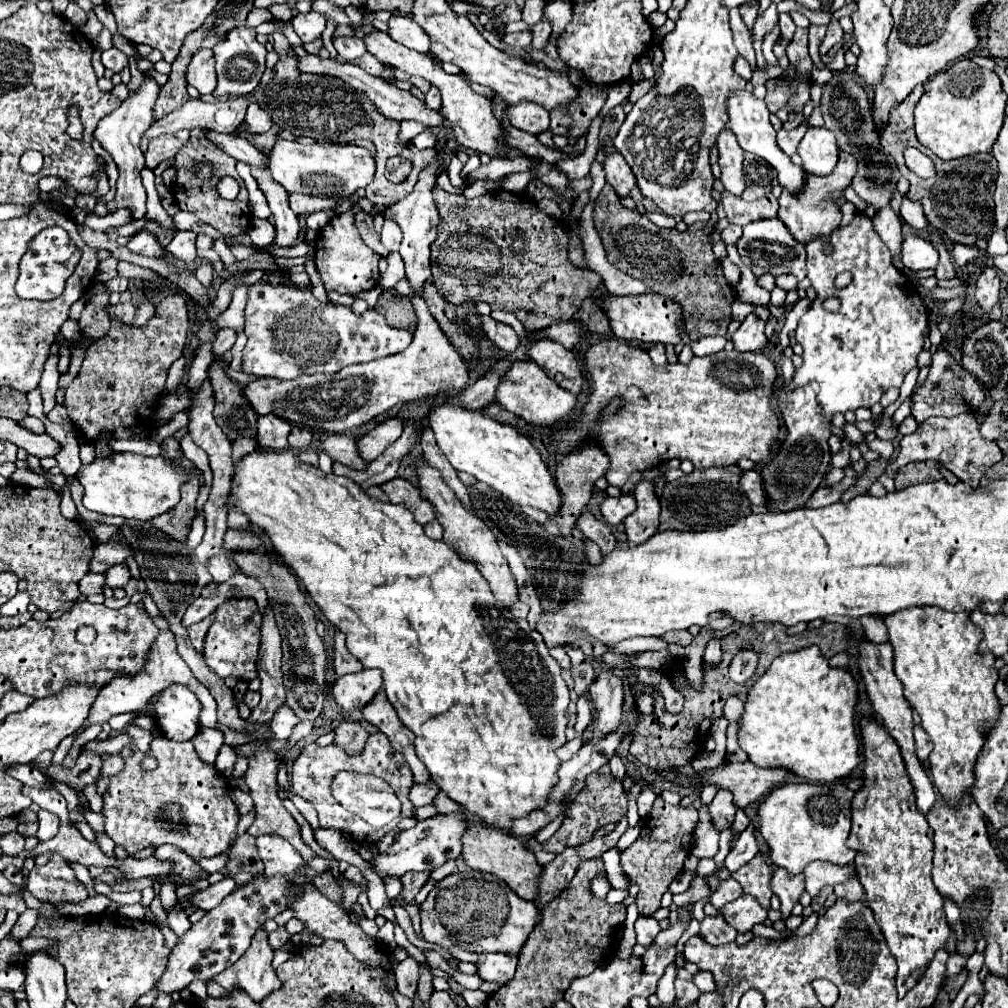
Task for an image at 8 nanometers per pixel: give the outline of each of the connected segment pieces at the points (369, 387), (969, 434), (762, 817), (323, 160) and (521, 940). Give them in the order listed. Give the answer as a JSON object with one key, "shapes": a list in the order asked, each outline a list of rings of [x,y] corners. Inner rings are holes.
{"shapes":[[[[413,295],[411,303],[417,311],[419,323],[413,341],[405,351],[387,355],[385,359],[343,367],[337,375],[299,375],[291,381],[257,379],[243,389],[251,409],[255,409],[257,415],[273,413],[297,427],[309,429],[311,433],[313,429],[319,429],[325,435],[333,435],[359,427],[397,403],[421,401],[437,393],[461,389],[469,381],[465,361],[439,329],[439,323],[429,313],[425,301],[419,295]]],[[[955,415],[955,417],[929,417],[923,423],[919,423],[917,431],[911,435],[905,435],[899,443],[901,451],[897,459],[893,459],[887,465],[887,475],[893,477],[899,467],[913,463],[913,461],[927,461],[933,459],[953,471],[963,483],[969,483],[971,487],[979,485],[979,479],[985,475],[985,471],[1001,461],[1001,449],[997,443],[989,443],[987,439],[981,439],[979,425],[975,421],[975,415]]],[[[797,783],[773,789],[757,807],[757,831],[769,845],[771,865],[783,867],[789,873],[801,873],[807,863],[821,859],[835,865],[847,865],[853,861],[855,853],[845,847],[851,809],[847,793],[837,789],[837,785],[815,785]]],[[[277,141],[269,155],[269,171],[273,179],[277,179],[277,183],[281,183],[289,193],[307,193],[315,197],[341,199],[353,195],[357,189],[365,189],[373,181],[375,161],[365,147],[357,147],[357,145],[321,145],[321,143],[301,145],[295,141]]],[[[473,869],[457,871],[437,881],[421,905],[423,939],[441,947],[461,947],[475,953],[513,953],[517,955],[539,921],[533,901],[521,899],[509,885],[495,875]],[[441,915],[443,923],[441,923]],[[449,915],[449,919],[447,919]]]]}

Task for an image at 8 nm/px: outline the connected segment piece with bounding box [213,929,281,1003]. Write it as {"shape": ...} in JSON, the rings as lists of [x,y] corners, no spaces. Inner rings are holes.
{"shape":[[[259,929],[253,937],[253,943],[245,955],[233,967],[225,969],[221,975],[213,977],[225,991],[241,989],[245,991],[255,1003],[261,1003],[269,993],[281,987],[279,977],[271,967],[273,949],[267,943],[267,933]]]}

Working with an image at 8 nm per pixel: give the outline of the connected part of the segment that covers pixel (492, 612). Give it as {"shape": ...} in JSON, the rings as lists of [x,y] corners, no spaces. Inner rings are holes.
{"shape":[[[255,451],[255,453],[249,453],[239,465],[235,465],[233,487],[231,487],[227,507],[231,505],[245,511],[253,529],[269,535],[271,543],[275,545],[275,551],[283,557],[283,561],[299,577],[309,597],[319,605],[325,617],[339,631],[347,635],[349,653],[355,659],[359,659],[365,669],[375,667],[383,673],[383,689],[391,705],[397,709],[401,723],[415,733],[415,739],[413,739],[415,753],[427,767],[431,781],[439,785],[441,791],[445,791],[455,803],[463,805],[467,811],[475,813],[487,827],[499,827],[499,829],[511,829],[513,819],[527,817],[531,811],[543,809],[547,805],[549,793],[559,781],[557,769],[561,761],[555,751],[563,747],[567,741],[565,739],[565,727],[567,727],[565,711],[569,705],[569,689],[561,677],[559,663],[549,655],[541,635],[529,627],[527,619],[519,619],[519,623],[507,623],[501,617],[501,605],[497,603],[495,595],[489,589],[489,583],[485,583],[485,579],[479,575],[473,563],[465,563],[463,559],[459,559],[459,555],[451,547],[447,547],[443,541],[429,539],[423,533],[423,527],[415,523],[413,515],[409,515],[405,507],[393,505],[393,503],[381,503],[369,497],[351,479],[337,477],[335,473],[325,475],[319,467],[305,467],[305,463],[297,463],[297,457],[291,451],[283,451],[283,453]]]}

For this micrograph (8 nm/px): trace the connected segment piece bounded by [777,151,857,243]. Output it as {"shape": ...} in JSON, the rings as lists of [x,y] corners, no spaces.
{"shape":[[[841,151],[837,167],[827,177],[815,177],[815,175],[807,173],[805,175],[805,187],[799,193],[791,193],[791,191],[783,189],[783,193],[779,197],[777,219],[783,221],[783,225],[789,229],[789,233],[793,235],[795,241],[809,243],[813,239],[831,235],[839,227],[843,215],[841,215],[841,209],[835,205],[835,201],[831,199],[831,193],[837,189],[845,189],[851,183],[855,171],[857,171],[857,161],[853,159],[853,155]]]}

